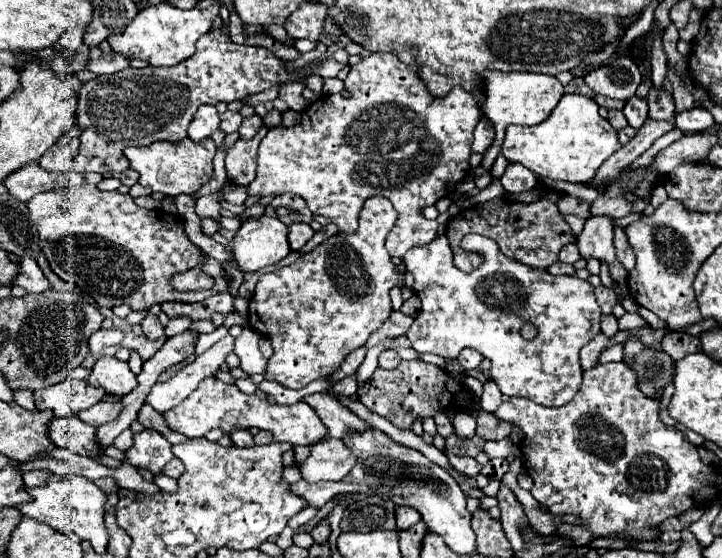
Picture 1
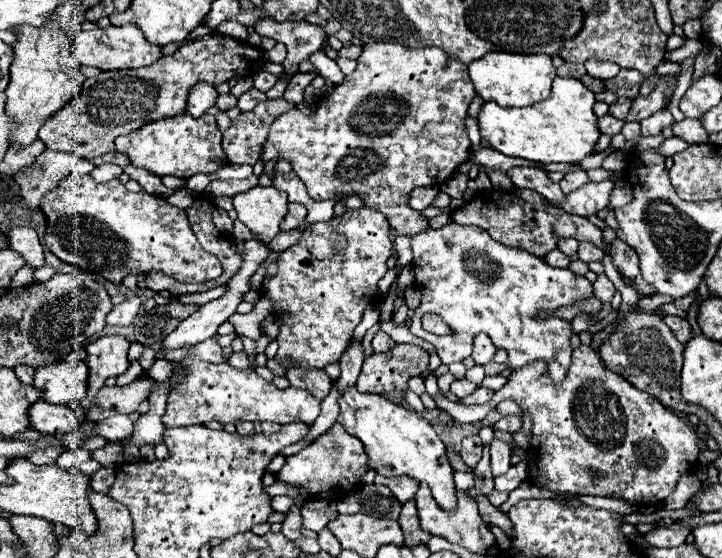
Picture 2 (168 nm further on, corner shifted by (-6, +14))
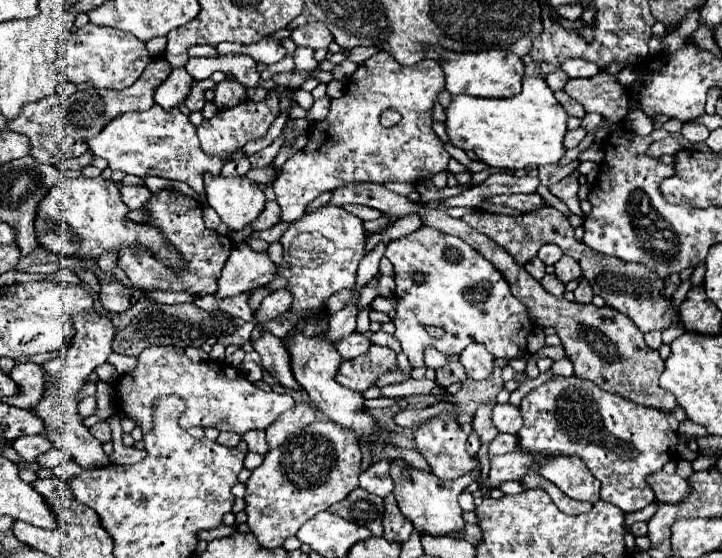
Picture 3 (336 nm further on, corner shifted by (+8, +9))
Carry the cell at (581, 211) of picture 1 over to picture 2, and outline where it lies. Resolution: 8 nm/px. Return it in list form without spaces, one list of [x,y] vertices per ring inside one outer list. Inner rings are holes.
[[[573,170],[573,172],[567,172],[565,176],[563,176],[563,180],[559,182],[559,186],[561,186],[561,190],[567,194],[567,192],[571,192],[571,190],[575,190],[575,188],[581,188],[583,186],[583,182],[587,182],[589,178],[587,178],[587,174],[583,172],[583,170]]]

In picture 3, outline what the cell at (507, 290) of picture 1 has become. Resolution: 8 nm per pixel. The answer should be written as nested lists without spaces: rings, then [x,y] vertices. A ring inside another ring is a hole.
[[[425,225],[407,237],[389,241],[385,257],[395,267],[395,337],[413,367],[425,367],[427,347],[435,347],[451,357],[459,355],[473,341],[503,359],[517,359],[527,353],[527,335],[533,331],[535,321],[527,315],[527,307],[511,293],[503,273],[469,243]],[[415,273],[423,273],[421,283],[415,281]],[[427,325],[443,327],[445,335],[433,339],[425,331]]]

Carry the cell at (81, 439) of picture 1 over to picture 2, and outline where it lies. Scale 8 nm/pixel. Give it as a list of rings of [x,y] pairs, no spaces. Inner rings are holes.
[[[37,400],[33,408],[29,408],[31,416],[31,428],[39,430],[41,434],[67,434],[77,430],[77,426],[83,422],[81,410],[71,410],[63,404],[47,404],[43,400]]]

